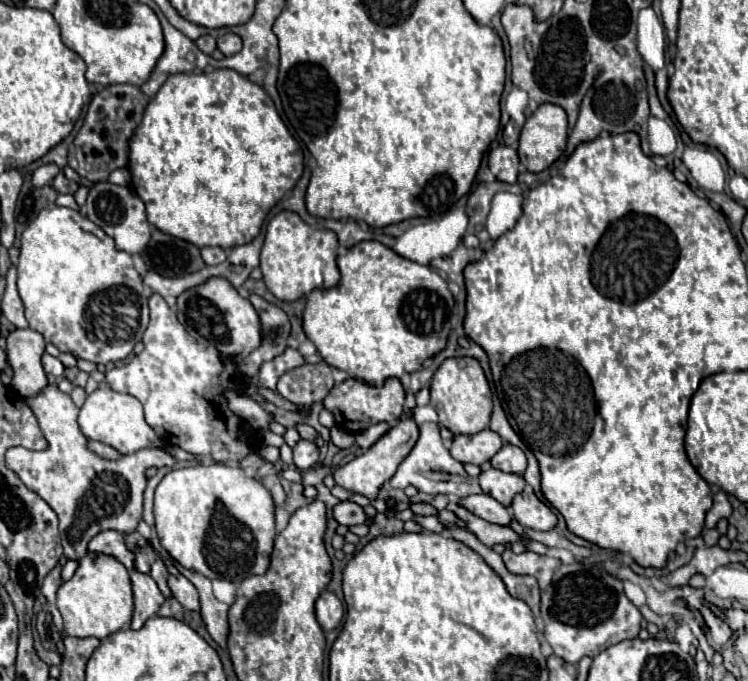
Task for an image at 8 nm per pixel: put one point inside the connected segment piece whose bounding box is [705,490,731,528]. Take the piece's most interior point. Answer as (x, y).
(721, 508)

